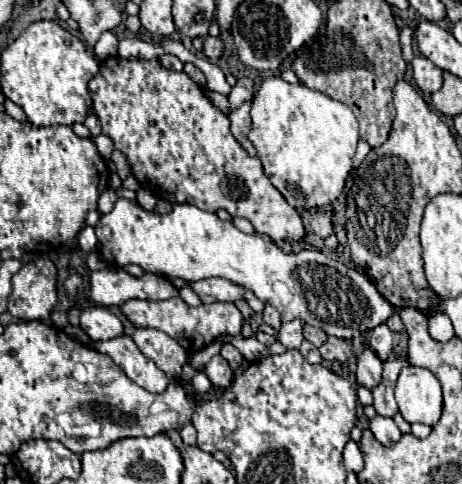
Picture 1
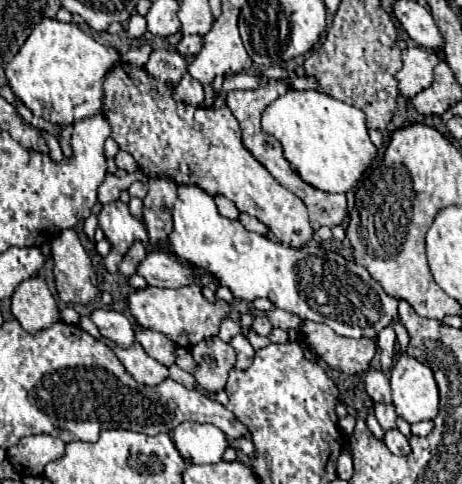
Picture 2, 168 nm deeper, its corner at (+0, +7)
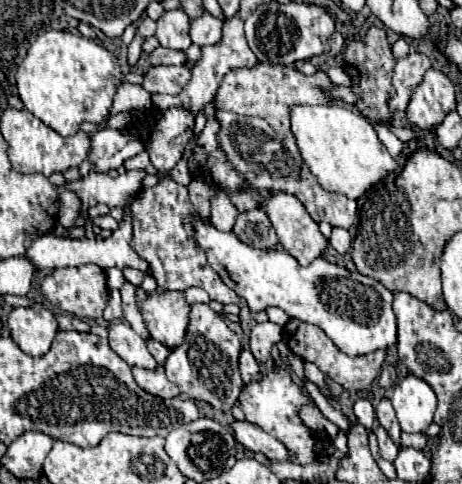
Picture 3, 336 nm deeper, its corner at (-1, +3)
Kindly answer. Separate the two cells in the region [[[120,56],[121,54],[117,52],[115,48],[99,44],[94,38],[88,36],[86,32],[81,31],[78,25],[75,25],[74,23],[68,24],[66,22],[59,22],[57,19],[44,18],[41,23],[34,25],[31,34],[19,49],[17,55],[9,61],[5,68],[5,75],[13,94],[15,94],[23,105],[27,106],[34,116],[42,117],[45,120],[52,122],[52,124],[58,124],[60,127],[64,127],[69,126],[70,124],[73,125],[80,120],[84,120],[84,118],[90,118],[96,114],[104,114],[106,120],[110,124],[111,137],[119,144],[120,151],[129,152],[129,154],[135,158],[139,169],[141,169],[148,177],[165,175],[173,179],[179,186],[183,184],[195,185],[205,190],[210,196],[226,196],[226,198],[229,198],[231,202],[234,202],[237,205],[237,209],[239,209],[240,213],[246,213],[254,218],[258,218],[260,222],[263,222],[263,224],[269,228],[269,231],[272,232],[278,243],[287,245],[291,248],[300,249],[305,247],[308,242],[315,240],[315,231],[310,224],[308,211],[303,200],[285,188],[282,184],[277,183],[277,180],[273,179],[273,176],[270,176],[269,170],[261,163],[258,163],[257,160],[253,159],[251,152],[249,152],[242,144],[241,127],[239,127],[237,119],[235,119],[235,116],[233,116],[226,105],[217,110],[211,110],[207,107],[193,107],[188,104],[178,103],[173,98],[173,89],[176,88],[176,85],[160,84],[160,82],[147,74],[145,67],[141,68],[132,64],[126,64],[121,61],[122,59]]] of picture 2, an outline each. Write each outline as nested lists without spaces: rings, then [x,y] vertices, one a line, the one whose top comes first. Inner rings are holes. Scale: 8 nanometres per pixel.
[[[44,18],[41,23],[34,25],[17,55],[9,61],[5,68],[5,75],[13,94],[29,108],[34,116],[64,127],[103,113],[105,99],[103,83],[113,67],[121,62],[120,56],[121,54],[115,48],[99,44],[86,32],[81,31],[78,25]]]
[[[123,61],[119,62],[117,66],[113,67],[113,69],[105,77],[103,83],[105,99],[103,100],[102,114],[104,114],[106,120],[110,124],[111,137],[113,137],[113,140],[119,144],[120,151],[129,152],[129,154],[135,158],[139,169],[141,169],[141,171],[143,171],[148,177],[165,175],[173,179],[174,182],[179,186],[183,184],[195,185],[205,190],[205,192],[210,194],[210,196],[226,196],[226,198],[229,198],[231,202],[234,202],[237,205],[237,209],[239,209],[240,213],[249,214],[254,218],[258,218],[260,222],[263,222],[263,224],[269,228],[269,231],[272,232],[278,243],[287,245],[291,248],[300,249],[305,247],[308,242],[315,240],[315,231],[310,224],[308,211],[303,203],[303,200],[285,188],[285,186],[282,184],[277,183],[277,180],[273,179],[273,176],[270,176],[269,170],[267,170],[267,168],[265,168],[265,166],[263,166],[261,163],[258,163],[257,160],[253,159],[251,152],[249,152],[249,150],[247,150],[247,148],[245,148],[245,146],[242,144],[241,127],[239,127],[237,119],[235,119],[235,116],[233,116],[232,112],[230,112],[230,109],[226,105],[217,110],[211,110],[207,107],[193,107],[189,106],[188,104],[178,103],[173,98],[173,89],[175,88],[176,85],[160,84],[160,82],[147,74],[145,67],[137,67],[132,64],[126,64]]]

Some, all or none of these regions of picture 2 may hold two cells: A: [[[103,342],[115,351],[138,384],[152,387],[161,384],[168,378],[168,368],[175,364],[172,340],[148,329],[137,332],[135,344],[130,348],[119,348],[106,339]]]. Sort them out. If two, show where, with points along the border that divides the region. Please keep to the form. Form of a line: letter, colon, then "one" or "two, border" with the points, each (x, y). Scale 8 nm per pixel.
A: two, border (136, 340), (149, 355), (158, 360), (167, 369)

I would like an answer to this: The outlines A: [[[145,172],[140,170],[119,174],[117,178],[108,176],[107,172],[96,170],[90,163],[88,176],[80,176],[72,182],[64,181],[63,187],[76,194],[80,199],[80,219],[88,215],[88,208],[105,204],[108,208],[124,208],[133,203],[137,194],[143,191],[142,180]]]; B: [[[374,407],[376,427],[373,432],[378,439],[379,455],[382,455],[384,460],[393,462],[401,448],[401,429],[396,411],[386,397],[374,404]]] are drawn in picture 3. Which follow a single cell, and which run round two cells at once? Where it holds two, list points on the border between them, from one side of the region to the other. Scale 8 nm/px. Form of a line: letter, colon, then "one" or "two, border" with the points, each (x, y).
A: one
B: two, border (376, 424), (378, 423), (382, 426), (398, 448)

